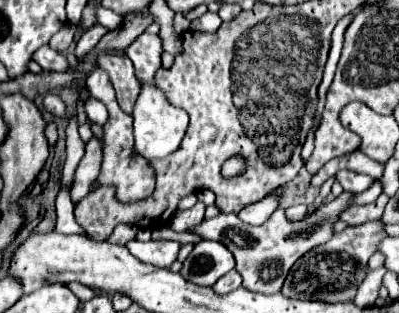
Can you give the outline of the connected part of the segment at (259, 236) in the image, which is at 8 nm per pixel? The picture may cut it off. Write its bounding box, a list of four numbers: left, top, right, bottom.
[190,193,352,293]

